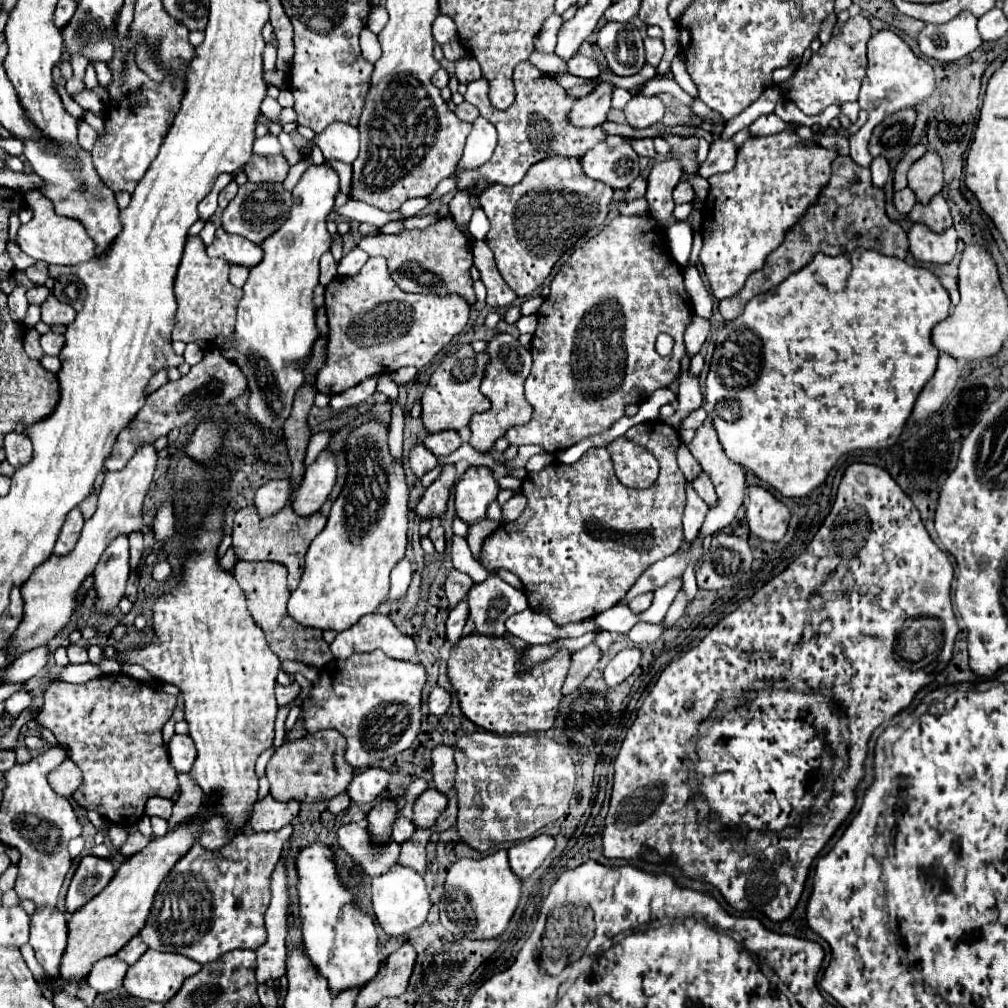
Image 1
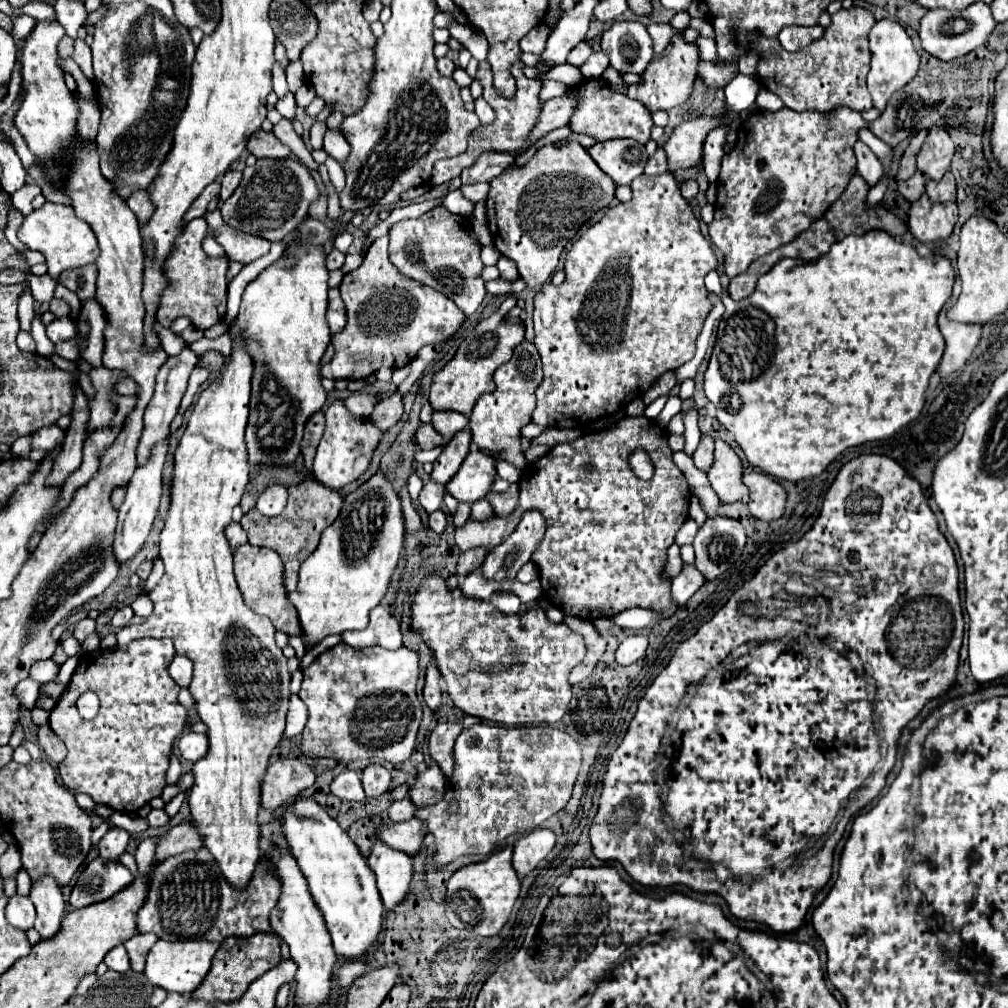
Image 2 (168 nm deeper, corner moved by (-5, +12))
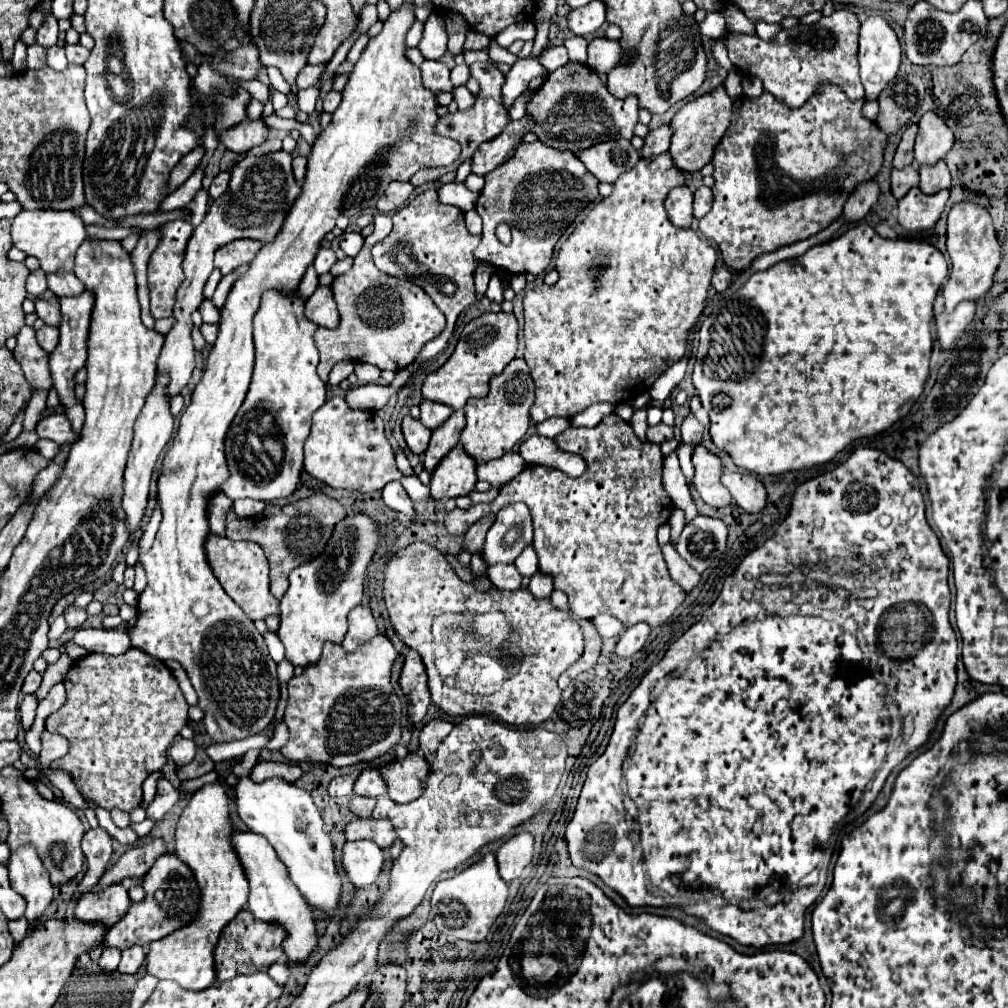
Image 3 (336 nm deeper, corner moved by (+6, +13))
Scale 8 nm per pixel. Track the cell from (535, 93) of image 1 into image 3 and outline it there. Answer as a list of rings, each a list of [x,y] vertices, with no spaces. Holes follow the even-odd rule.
[[[475,63],[471,65],[471,75],[479,81],[481,85],[481,91],[479,91],[479,97],[475,101],[475,105],[471,109],[465,109],[465,111],[457,111],[453,115],[445,115],[439,119],[439,125],[435,125],[435,133],[439,133],[441,137],[449,137],[449,139],[455,139],[459,145],[461,145],[461,155],[459,159],[449,165],[449,167],[435,167],[435,169],[423,169],[419,173],[415,173],[415,177],[411,177],[411,185],[413,187],[419,187],[419,185],[425,185],[425,183],[431,183],[431,181],[437,181],[441,175],[449,173],[449,171],[455,171],[467,157],[473,155],[473,151],[483,143],[483,141],[489,141],[493,137],[497,137],[509,123],[509,111],[505,109],[505,105],[501,103],[501,85],[503,85],[503,73],[497,71],[495,67],[491,67],[491,63]]]

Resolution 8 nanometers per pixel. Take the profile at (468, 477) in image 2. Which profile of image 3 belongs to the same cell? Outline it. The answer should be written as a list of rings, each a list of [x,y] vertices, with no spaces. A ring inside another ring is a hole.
[[[457,445],[431,473],[431,497],[455,499],[469,495],[475,489],[477,463]]]

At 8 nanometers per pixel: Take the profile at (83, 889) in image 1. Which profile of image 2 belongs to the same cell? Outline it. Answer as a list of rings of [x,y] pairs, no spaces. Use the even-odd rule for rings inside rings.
[[[94,858],[80,874],[70,894],[72,908],[84,908],[114,896],[118,890],[134,880],[132,872],[122,862],[100,862]]]

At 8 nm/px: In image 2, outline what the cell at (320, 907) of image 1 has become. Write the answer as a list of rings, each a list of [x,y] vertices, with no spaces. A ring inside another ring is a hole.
[[[312,798],[298,800],[284,814],[282,828],[308,882],[308,890],[326,920],[338,958],[346,962],[358,960],[374,946],[384,920],[384,906],[366,856],[362,856],[348,832],[344,832]]]

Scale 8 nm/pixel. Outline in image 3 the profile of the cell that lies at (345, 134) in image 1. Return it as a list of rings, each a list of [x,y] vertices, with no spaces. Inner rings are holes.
[[[331,91],[323,99],[323,109],[329,111],[329,113],[333,113],[339,107],[339,103],[341,103],[341,93],[339,91]]]

